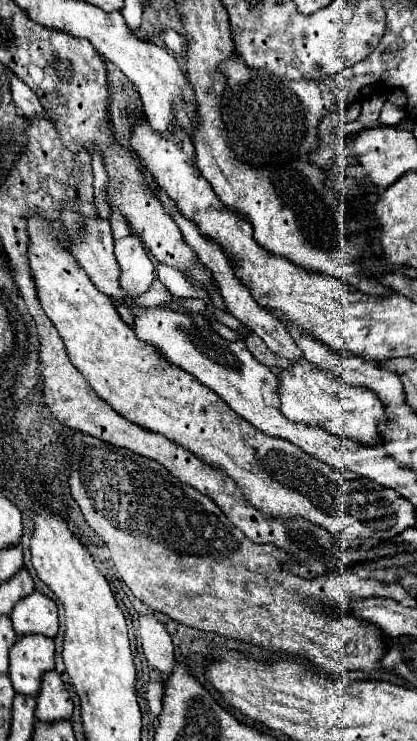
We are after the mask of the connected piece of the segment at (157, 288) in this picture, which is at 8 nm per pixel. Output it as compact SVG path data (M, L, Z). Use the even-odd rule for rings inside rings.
M154 280L148 291L136 298L136 302L143 306L150 304L161 304L162 306L168 304L170 298L172 299L172 295L169 290L159 280Z

